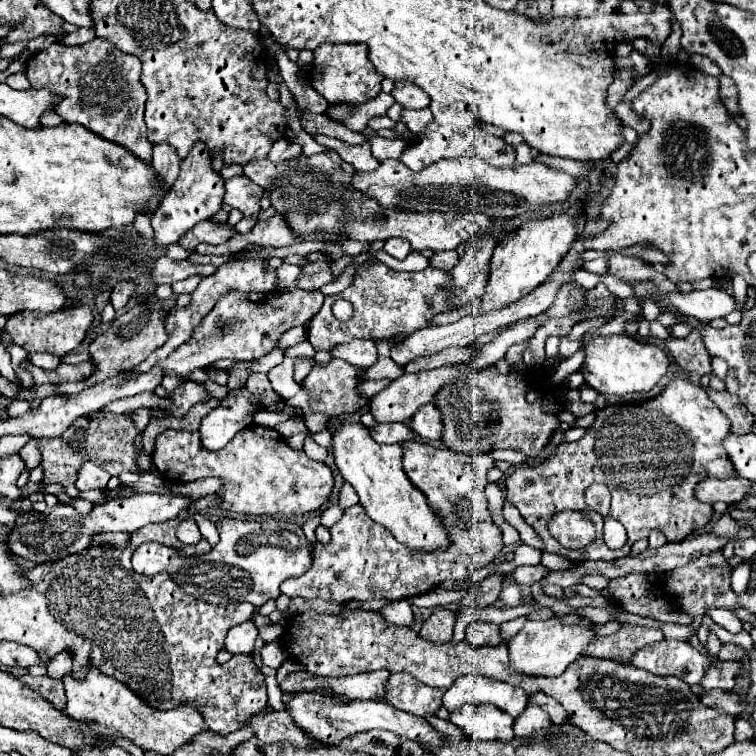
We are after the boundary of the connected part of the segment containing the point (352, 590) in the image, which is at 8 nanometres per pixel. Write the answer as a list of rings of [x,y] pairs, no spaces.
[[[413,439],[403,441],[401,447],[403,469],[411,483],[425,493],[437,519],[441,519],[441,525],[449,535],[449,547],[433,553],[409,551],[409,547],[403,547],[397,539],[393,539],[391,531],[375,523],[357,503],[345,509],[343,517],[329,529],[329,543],[315,541],[311,545],[313,565],[307,573],[287,579],[287,583],[281,587],[281,593],[305,599],[321,597],[335,603],[349,599],[411,599],[435,589],[447,579],[463,581],[467,579],[467,573],[493,561],[503,547],[501,529],[493,523],[489,501],[485,497],[485,475],[495,461],[485,453],[477,457],[455,455],[455,451],[447,451],[447,447],[433,447]]]

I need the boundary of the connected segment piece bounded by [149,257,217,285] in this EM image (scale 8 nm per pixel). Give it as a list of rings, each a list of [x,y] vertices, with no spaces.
[[[159,257],[153,267],[149,269],[151,279],[161,285],[161,283],[175,283],[179,279],[187,279],[189,275],[213,275],[215,265],[193,265],[189,261],[173,261],[169,257]]]

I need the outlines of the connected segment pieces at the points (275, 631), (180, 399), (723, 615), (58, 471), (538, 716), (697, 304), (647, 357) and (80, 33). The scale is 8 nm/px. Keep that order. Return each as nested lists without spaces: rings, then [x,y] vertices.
[[[278,623],[261,626],[258,630],[259,637],[266,643],[277,640],[283,633],[283,627]]]
[[[185,381],[181,387],[177,387],[173,391],[173,407],[169,409],[173,413],[173,417],[183,417],[193,405],[203,403],[211,399],[211,395],[207,393],[207,389],[201,383],[195,381]]]
[[[711,609],[711,617],[713,621],[717,621],[719,625],[723,625],[729,633],[741,633],[743,631],[743,623],[737,619],[735,613],[725,611],[725,609]]]
[[[121,415],[111,417],[81,417],[61,437],[55,439],[37,439],[39,451],[43,455],[43,469],[47,469],[47,475],[43,477],[45,483],[61,483],[65,485],[67,493],[71,497],[75,495],[75,475],[85,459],[95,461],[99,467],[103,467],[111,475],[119,475],[123,471],[141,471],[135,463],[137,449],[141,447],[141,433]]]
[[[529,705],[529,707],[515,719],[513,731],[515,731],[515,737],[527,739],[527,737],[531,737],[537,729],[547,729],[550,725],[551,721],[549,716],[545,711],[541,711],[541,707]]]
[[[705,289],[691,293],[669,293],[663,299],[665,305],[673,305],[685,315],[697,317],[701,321],[711,321],[715,317],[727,317],[735,311],[735,299],[721,289]]]
[[[609,335],[595,337],[589,345],[583,345],[585,363],[581,373],[585,383],[599,393],[607,395],[627,395],[635,391],[649,391],[667,371],[669,357],[663,349],[653,343],[639,343],[629,335]]]
[[[81,27],[81,29],[73,31],[73,33],[67,33],[63,37],[63,43],[65,45],[83,45],[83,43],[87,43],[87,41],[91,41],[95,37],[97,35],[95,35],[95,29],[93,27]]]

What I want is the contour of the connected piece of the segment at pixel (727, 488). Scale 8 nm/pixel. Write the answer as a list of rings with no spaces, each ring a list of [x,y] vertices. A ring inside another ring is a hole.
[[[727,477],[727,479],[703,479],[695,485],[695,497],[703,503],[717,503],[723,501],[727,505],[733,505],[749,495],[751,481],[743,477]]]

